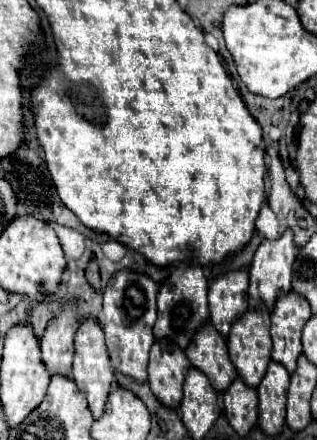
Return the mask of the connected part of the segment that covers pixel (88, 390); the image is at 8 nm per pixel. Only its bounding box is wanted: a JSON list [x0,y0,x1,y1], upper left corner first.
[73,319,115,419]

